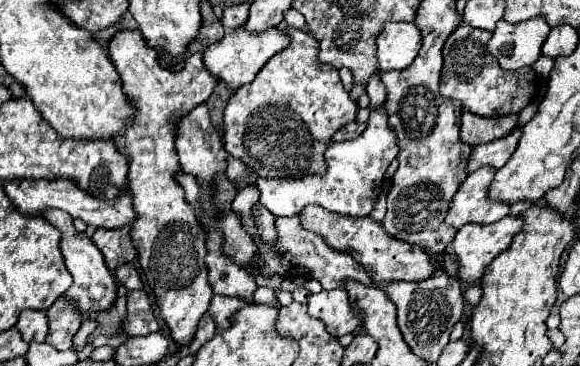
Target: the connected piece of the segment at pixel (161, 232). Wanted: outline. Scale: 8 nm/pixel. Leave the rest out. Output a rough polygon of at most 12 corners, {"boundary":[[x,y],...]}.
{"boundary":[[137,30],[109,58],[137,108],[131,238],[173,340],[213,290],[207,234],[175,180],[181,118],[219,80],[203,52],[165,70]]}

